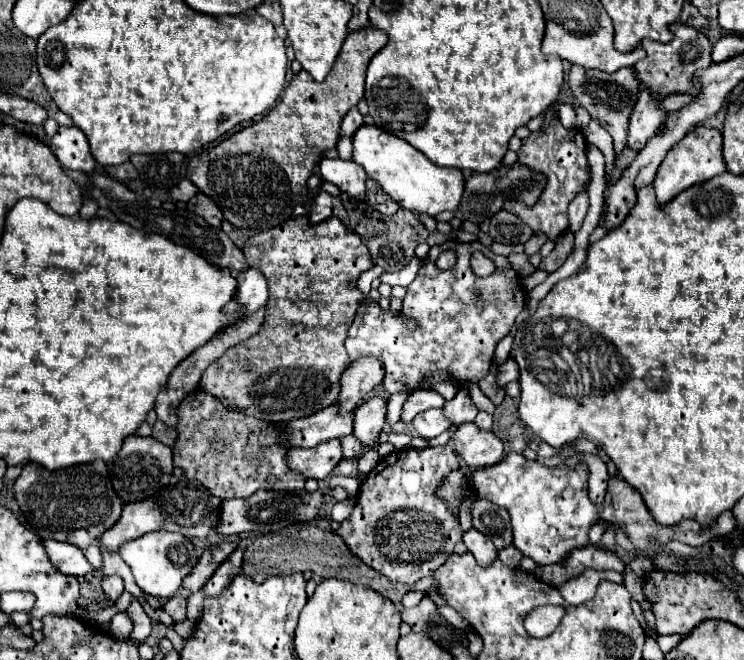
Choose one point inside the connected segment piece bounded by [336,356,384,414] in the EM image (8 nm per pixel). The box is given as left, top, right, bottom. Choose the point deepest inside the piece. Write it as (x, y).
(360, 378)

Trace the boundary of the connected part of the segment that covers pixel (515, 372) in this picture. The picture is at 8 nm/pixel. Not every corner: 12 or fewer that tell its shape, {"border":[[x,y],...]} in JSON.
{"border":[[512,356],[498,368],[498,384],[518,380],[520,370]]}

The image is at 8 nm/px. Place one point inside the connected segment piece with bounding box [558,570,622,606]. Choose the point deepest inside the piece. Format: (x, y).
(578, 590)

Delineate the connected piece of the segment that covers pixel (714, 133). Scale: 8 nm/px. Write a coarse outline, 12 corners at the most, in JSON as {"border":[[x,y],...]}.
{"border":[[696,126],[662,160],[654,190],[668,204],[726,172],[722,134]]}

